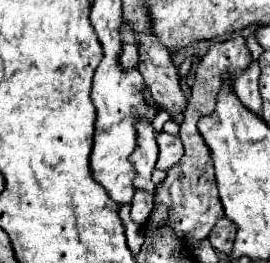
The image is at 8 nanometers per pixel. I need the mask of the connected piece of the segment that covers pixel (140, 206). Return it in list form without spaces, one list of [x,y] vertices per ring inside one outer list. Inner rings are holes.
[[[136,189],[132,199],[132,221],[144,225],[152,213],[152,207],[154,207],[154,195]]]

